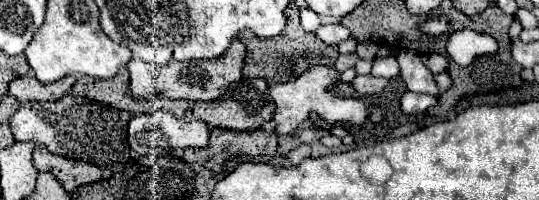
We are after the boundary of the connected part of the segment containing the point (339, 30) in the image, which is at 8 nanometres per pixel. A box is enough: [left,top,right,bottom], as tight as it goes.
[316,25,354,45]

